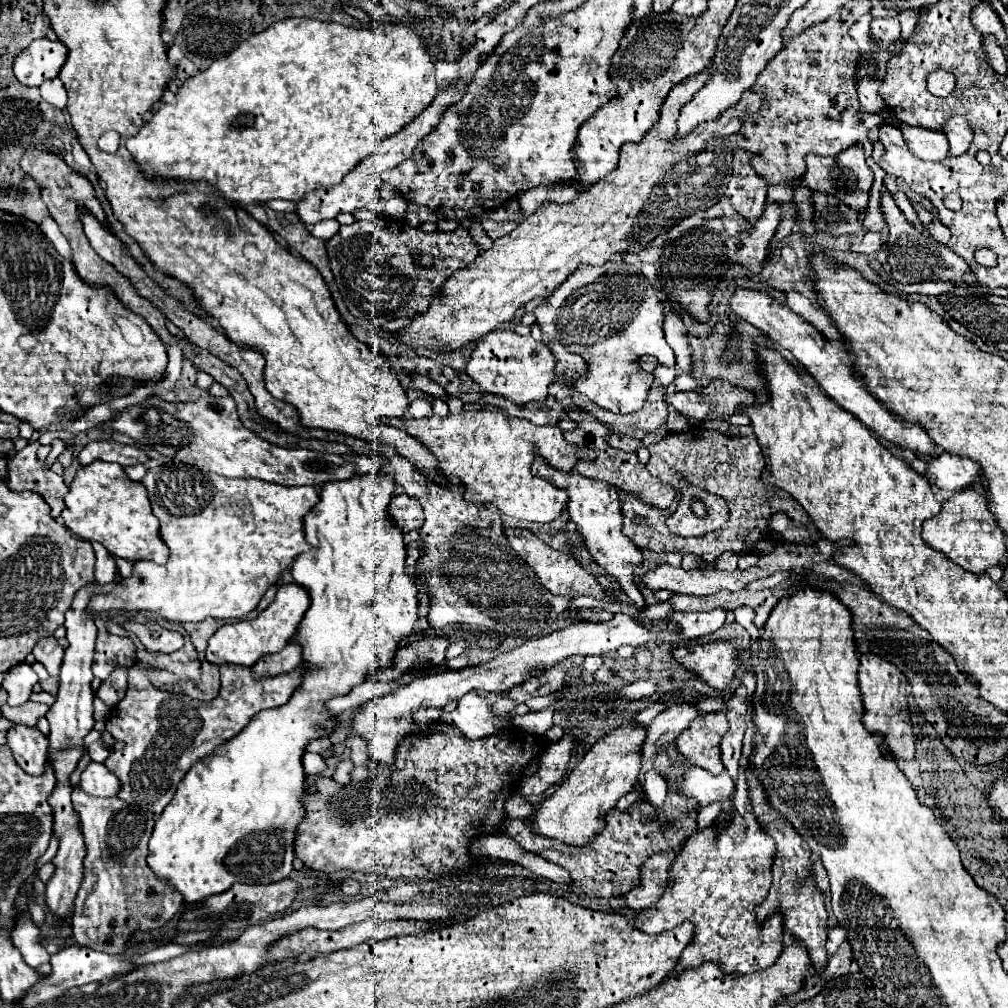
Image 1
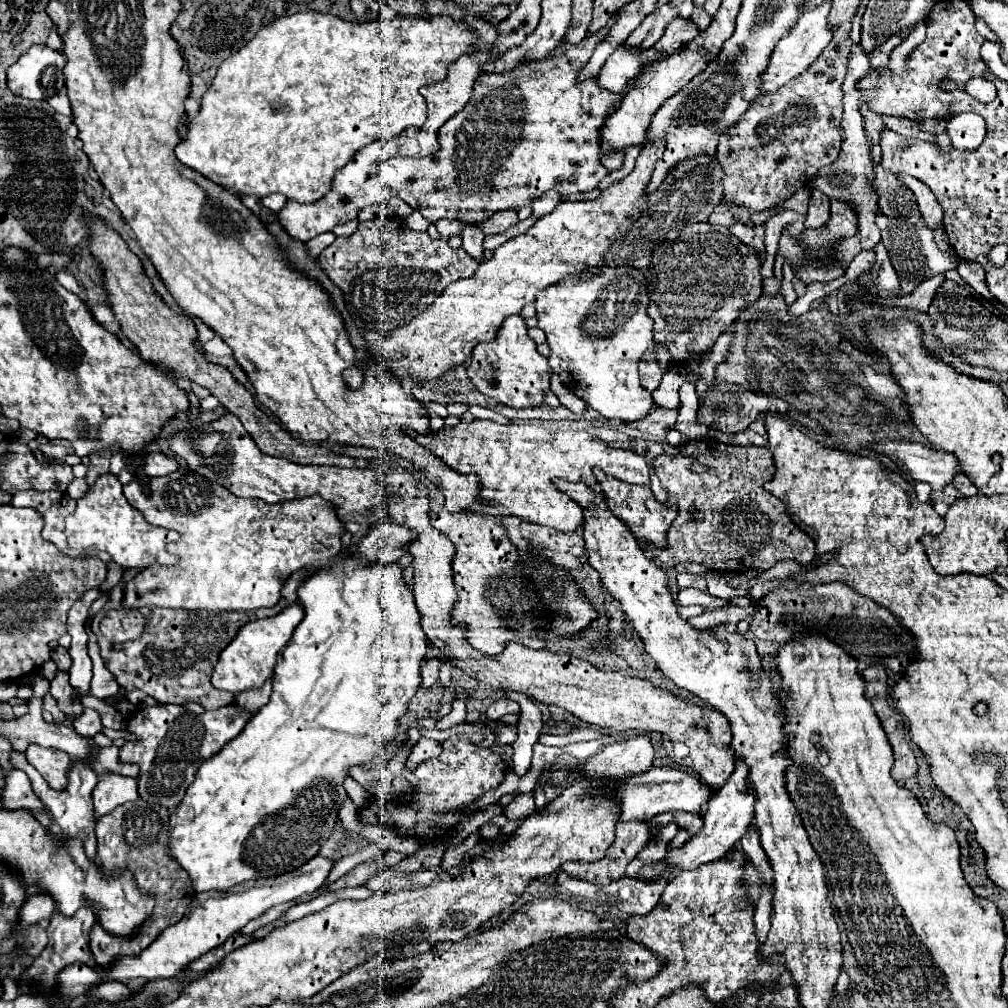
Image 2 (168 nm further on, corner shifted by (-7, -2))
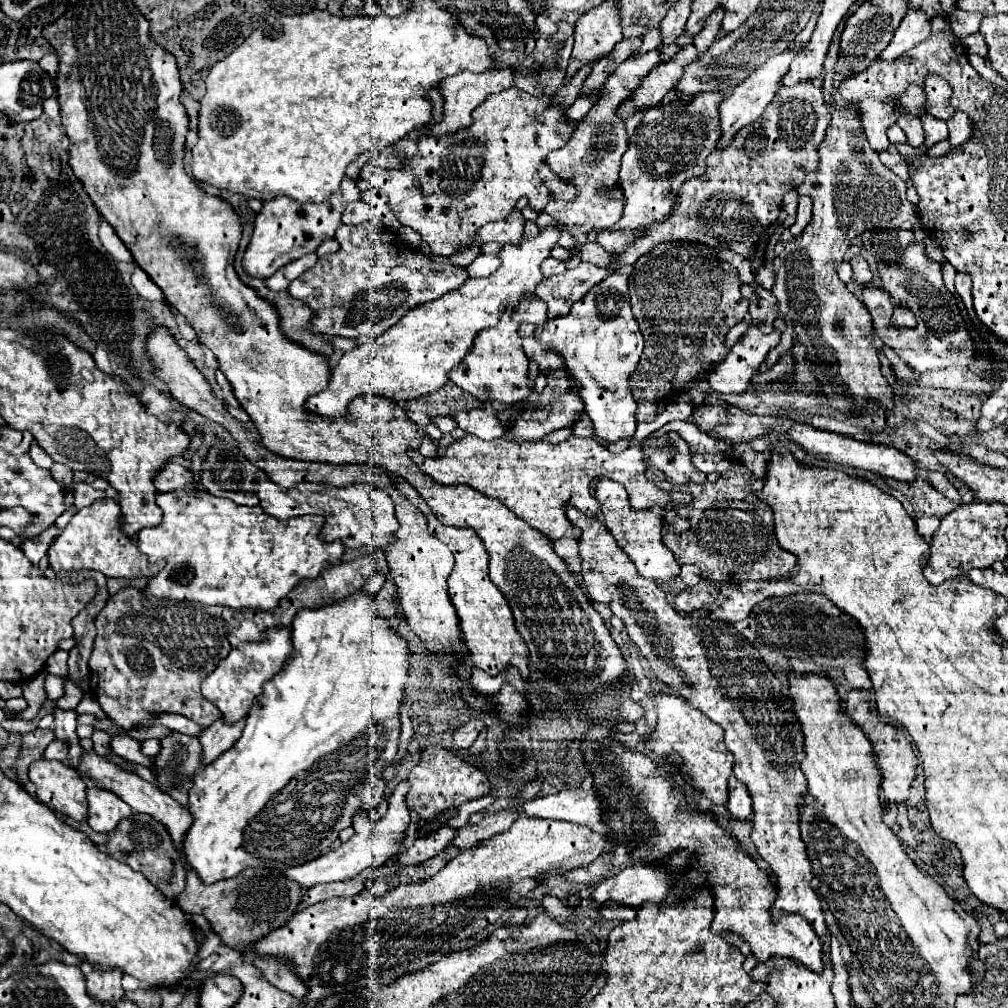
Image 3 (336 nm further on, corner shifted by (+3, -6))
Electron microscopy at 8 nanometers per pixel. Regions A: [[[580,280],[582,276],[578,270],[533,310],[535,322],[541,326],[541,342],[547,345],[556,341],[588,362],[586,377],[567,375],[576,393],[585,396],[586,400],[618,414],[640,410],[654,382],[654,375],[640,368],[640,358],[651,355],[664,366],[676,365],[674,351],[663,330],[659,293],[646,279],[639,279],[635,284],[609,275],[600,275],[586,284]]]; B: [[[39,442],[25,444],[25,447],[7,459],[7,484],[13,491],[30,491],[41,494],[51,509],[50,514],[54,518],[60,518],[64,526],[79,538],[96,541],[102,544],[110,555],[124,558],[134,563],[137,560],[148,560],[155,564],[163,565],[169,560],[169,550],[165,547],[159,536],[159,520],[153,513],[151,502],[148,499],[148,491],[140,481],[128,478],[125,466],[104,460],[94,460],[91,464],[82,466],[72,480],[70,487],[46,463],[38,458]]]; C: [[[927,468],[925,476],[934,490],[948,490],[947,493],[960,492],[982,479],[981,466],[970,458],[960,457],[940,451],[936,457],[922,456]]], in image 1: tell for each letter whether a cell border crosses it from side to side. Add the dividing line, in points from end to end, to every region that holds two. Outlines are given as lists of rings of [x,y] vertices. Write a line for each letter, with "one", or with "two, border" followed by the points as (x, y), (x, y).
A: one
B: two, border (69, 487), (63, 498), (63, 508), (60, 517)
C: one

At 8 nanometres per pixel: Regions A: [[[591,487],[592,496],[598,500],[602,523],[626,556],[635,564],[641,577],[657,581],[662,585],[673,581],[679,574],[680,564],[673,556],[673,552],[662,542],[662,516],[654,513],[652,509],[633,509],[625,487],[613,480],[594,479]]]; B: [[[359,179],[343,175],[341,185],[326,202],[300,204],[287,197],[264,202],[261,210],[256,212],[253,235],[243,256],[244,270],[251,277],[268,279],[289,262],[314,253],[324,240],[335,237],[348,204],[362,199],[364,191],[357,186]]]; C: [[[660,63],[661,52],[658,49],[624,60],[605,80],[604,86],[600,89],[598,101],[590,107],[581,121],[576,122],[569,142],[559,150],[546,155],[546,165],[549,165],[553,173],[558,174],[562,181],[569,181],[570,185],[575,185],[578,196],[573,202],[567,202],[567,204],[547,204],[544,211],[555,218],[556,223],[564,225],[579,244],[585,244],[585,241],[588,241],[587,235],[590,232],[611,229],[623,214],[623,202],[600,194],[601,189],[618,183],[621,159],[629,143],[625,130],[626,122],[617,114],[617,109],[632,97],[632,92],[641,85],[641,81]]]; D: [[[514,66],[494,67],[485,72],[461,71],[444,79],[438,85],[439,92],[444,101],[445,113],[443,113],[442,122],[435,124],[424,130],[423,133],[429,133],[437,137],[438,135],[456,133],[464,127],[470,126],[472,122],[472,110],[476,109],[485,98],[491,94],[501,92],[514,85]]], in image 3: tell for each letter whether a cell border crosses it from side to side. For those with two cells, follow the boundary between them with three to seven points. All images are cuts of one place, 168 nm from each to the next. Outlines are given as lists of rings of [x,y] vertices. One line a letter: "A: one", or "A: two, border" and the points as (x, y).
A: one
B: one
C: one
D: one

